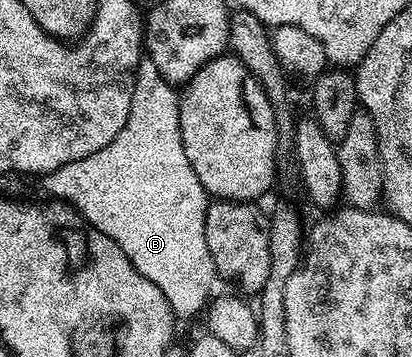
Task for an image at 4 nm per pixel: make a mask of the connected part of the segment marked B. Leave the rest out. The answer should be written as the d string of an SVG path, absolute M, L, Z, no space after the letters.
M148 58L140 59L135 70L135 89L131 95L129 118L125 126L109 146L89 154L78 164L42 173L43 188L48 197L75 207L90 227L103 237L113 238L120 253L141 270L141 274L165 294L165 302L180 321L187 320L206 309L212 299L211 287L217 281L213 254L209 254L209 242L205 238L205 214L209 197L201 186L193 166L189 166L189 154L185 154L185 142L181 142L181 118L176 85L170 84Z

